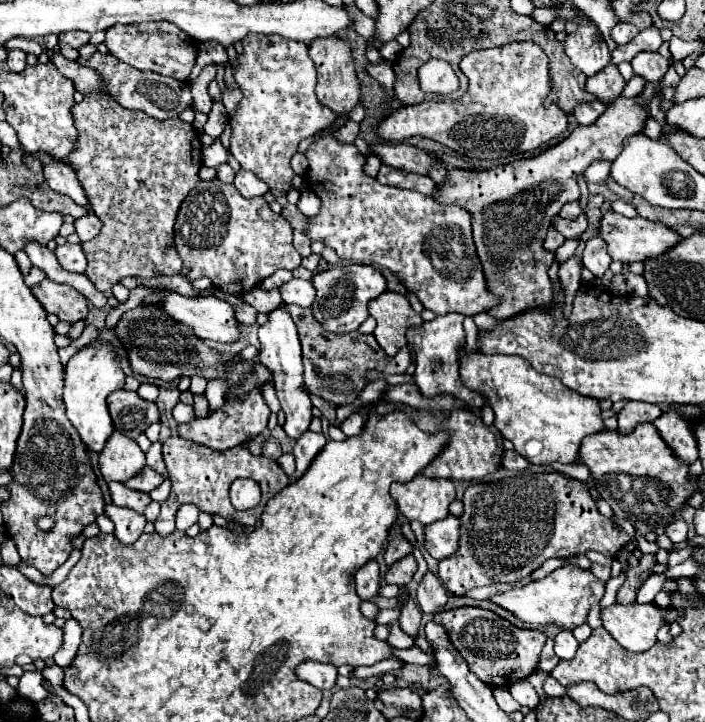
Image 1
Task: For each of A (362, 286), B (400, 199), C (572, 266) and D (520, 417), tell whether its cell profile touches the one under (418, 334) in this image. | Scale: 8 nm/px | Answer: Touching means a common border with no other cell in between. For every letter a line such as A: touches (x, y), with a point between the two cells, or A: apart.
A: apart
B: touches (452, 311)
C: apart
D: touches (462, 380)

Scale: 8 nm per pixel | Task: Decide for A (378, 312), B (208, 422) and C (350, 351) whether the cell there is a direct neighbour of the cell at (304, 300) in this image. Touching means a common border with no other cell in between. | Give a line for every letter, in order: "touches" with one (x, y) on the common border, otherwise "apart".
A: apart
B: apart
C: touches (297, 305)

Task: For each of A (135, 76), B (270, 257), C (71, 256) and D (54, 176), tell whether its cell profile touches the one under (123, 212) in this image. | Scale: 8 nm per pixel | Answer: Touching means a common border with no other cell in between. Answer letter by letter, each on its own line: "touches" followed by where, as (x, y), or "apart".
A: touches (139, 110)
B: touches (174, 225)
C: touches (85, 257)
D: touches (79, 181)

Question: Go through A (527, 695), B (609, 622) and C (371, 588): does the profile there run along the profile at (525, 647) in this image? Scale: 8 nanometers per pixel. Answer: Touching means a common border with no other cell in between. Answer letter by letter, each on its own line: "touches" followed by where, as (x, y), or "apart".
A: touches (517, 680)
B: apart
C: apart

